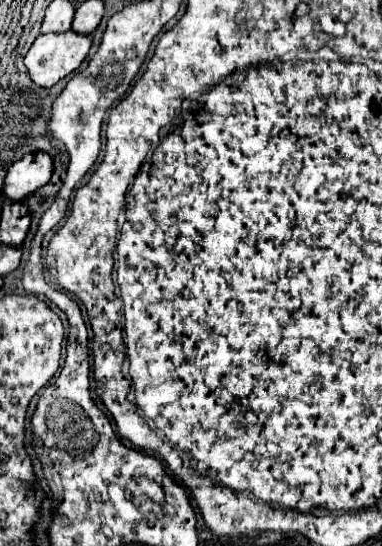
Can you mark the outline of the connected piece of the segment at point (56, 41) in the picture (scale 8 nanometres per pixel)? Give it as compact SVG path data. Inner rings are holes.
M74 31L46 33L38 35L38 39L32 43L32 47L24 57L24 63L34 83L38 83L40 87L52 87L54 83L58 83L60 79L64 79L82 65L82 61L88 57L90 47L92 47L92 35L80 35Z

